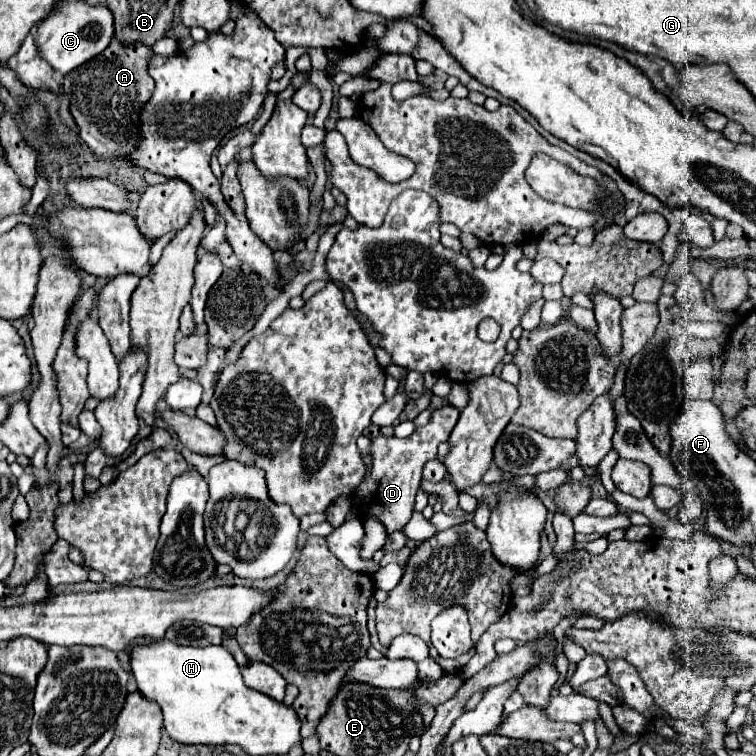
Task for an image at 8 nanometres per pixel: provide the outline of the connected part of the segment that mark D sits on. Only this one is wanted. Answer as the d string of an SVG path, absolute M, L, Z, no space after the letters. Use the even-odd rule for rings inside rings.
M447 404L435 410L429 424L417 428L409 438L395 438L395 436L373 438L373 448L371 448L373 466L369 480L361 482L363 504L359 514L363 518L369 514L379 518L385 524L387 534L401 530L413 514L413 496L417 494L417 488L421 484L423 464L431 458L437 458L437 446L449 438L449 432L455 428L457 420L459 420L459 410Z

